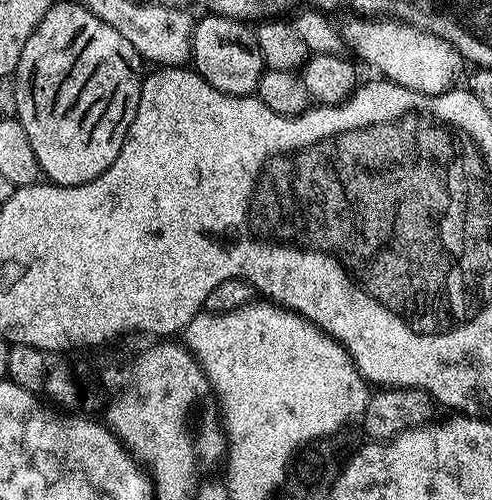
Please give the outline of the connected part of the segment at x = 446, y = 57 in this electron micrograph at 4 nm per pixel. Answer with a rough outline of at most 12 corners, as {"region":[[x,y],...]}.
{"region":[[393,19],[341,30],[375,74],[424,95],[455,88],[448,39]]}

